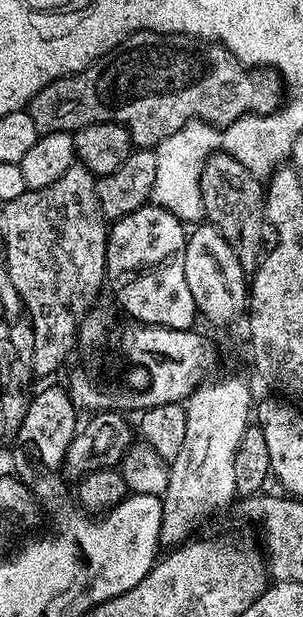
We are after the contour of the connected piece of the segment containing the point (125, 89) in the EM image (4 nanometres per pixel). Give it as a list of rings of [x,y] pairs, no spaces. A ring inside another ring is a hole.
[[[135,32],[127,36],[123,42],[113,52],[107,52],[101,60],[96,60],[89,68],[74,73],[73,76],[63,76],[54,82],[50,82],[28,104],[26,111],[30,118],[34,118],[34,126],[42,134],[46,132],[70,132],[75,133],[79,128],[85,128],[98,122],[114,122],[120,124],[132,136],[132,143],[137,149],[151,148],[163,145],[171,141],[175,132],[180,132],[192,119],[205,120],[208,126],[227,126],[233,124],[238,118],[249,114],[272,114],[281,107],[282,104],[282,80],[275,71],[265,70],[263,67],[256,66],[249,70],[240,63],[240,59],[235,56],[229,48],[224,47],[219,42],[198,42],[194,36],[182,36],[175,32]]]

